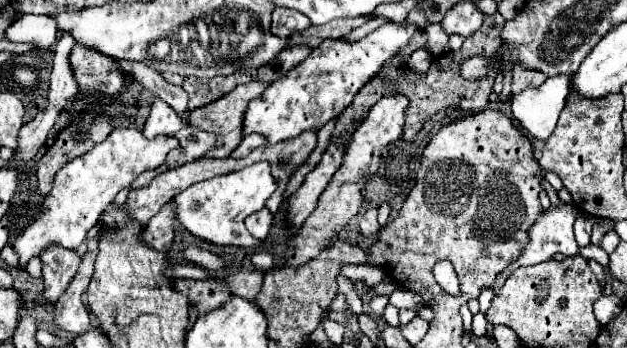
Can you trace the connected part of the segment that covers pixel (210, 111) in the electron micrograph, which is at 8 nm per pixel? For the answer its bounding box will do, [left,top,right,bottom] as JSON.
[187,81,271,157]

